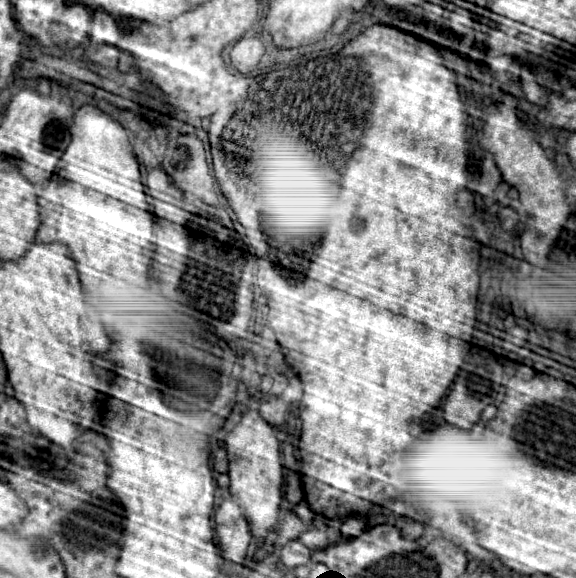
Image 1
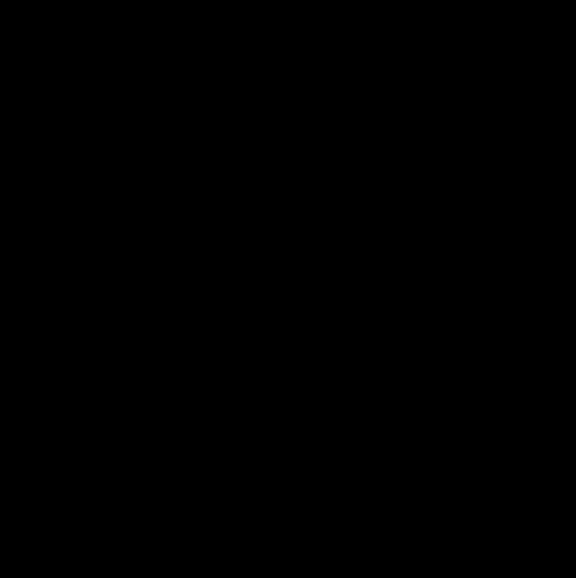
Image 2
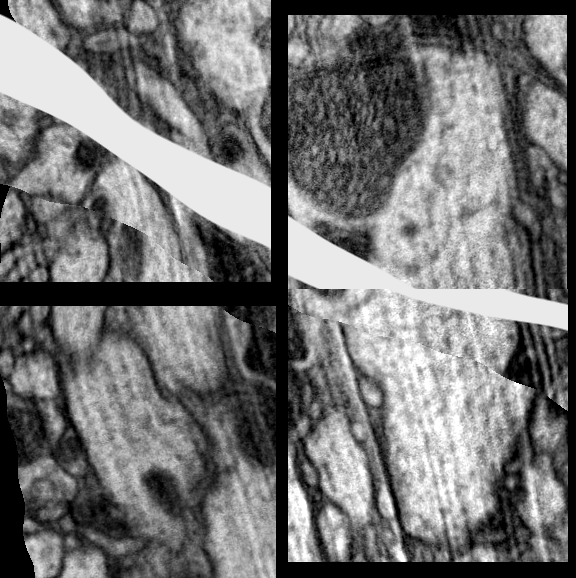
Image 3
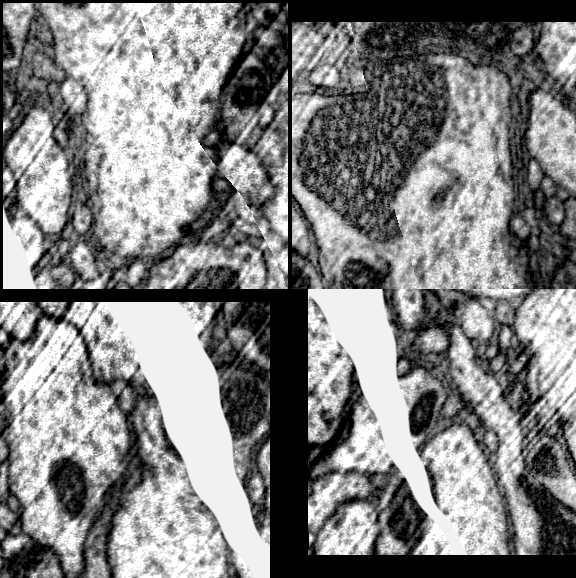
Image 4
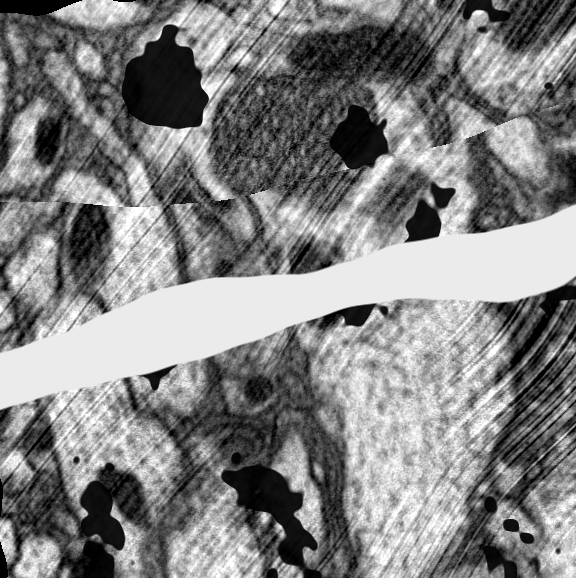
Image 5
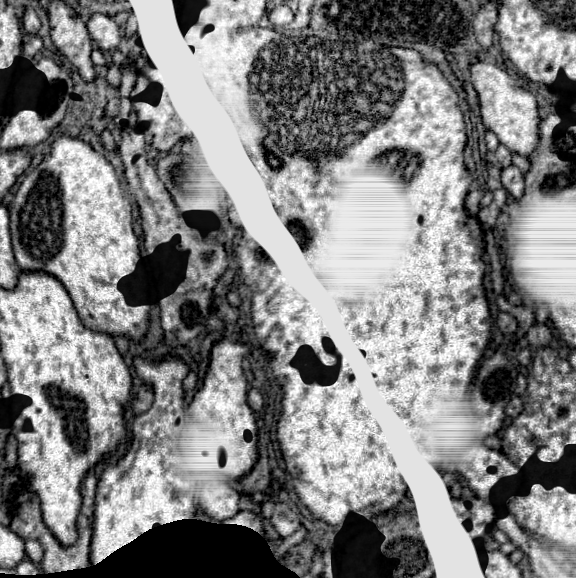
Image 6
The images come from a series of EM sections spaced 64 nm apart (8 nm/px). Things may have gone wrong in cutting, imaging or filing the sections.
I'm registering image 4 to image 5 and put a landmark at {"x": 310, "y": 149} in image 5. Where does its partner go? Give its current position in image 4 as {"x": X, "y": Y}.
{"x": 386, "y": 133}

